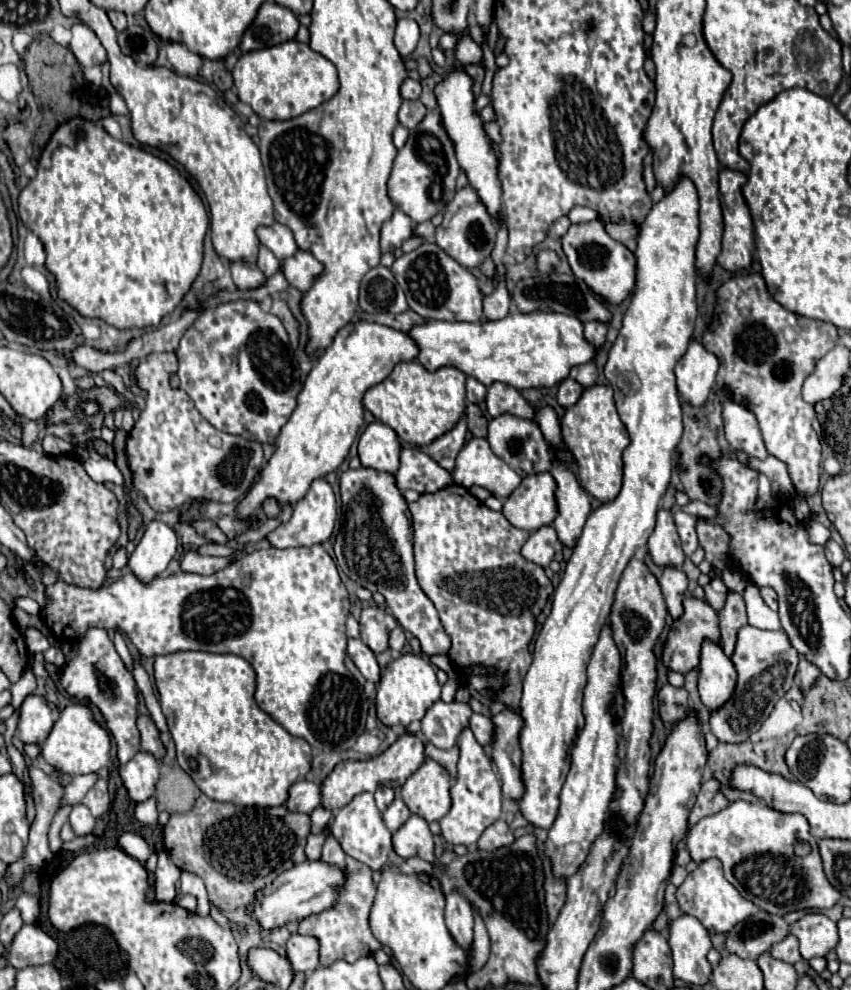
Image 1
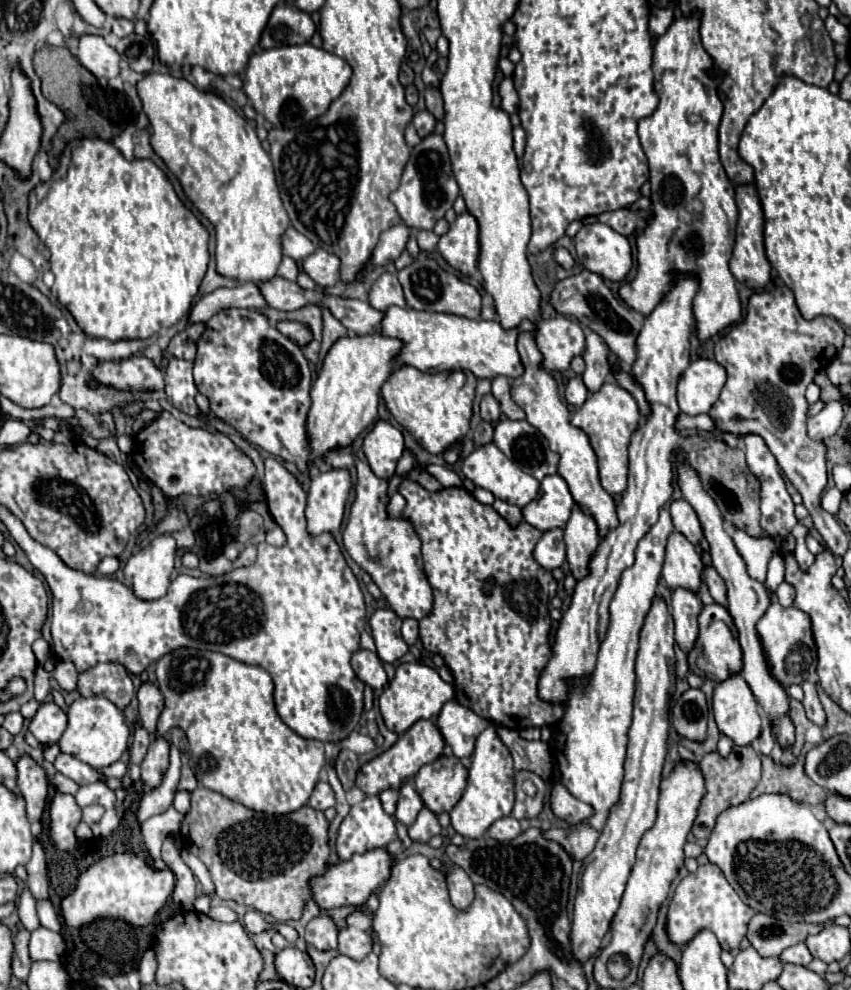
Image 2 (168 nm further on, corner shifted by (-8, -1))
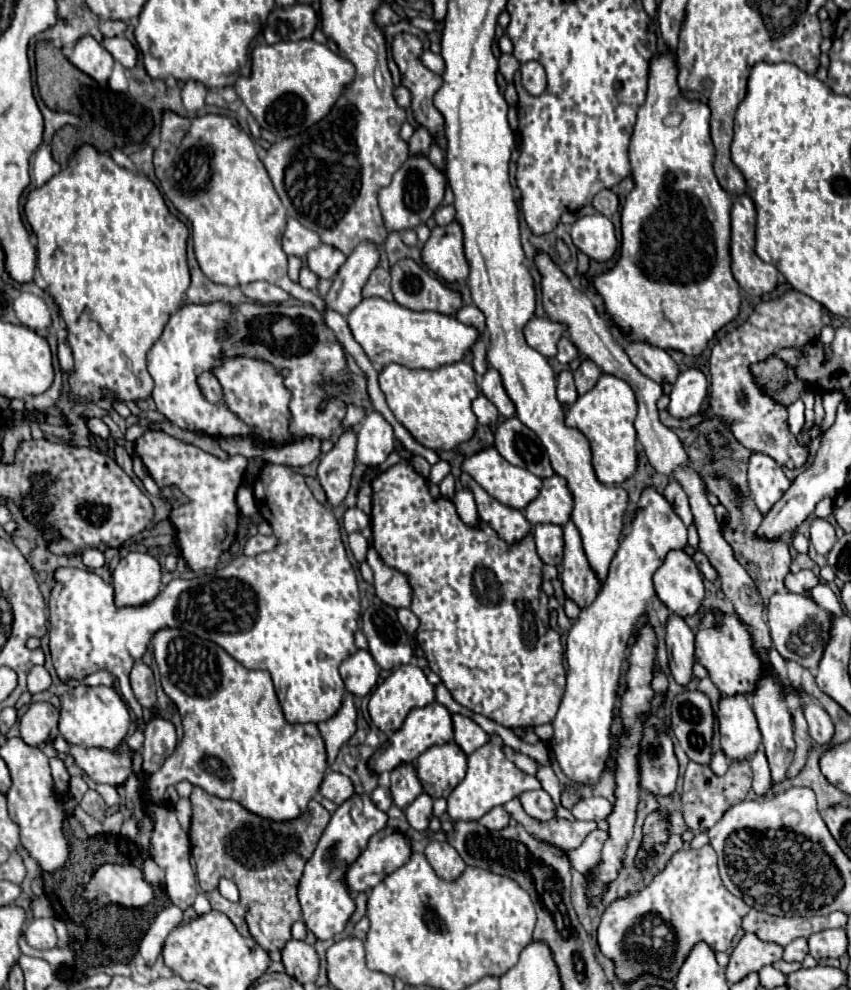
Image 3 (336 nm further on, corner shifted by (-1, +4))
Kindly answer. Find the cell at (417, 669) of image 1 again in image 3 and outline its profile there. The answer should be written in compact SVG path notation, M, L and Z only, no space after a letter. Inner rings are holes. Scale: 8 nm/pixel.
M405 664L399 666L391 672L391 676L387 680L383 680L373 692L371 692L371 700L369 700L369 716L371 722L385 734L393 734L403 726L405 716L409 714L409 710L413 708L421 708L435 702L435 686L427 682L427 676L423 674L423 670L419 666L413 664Z

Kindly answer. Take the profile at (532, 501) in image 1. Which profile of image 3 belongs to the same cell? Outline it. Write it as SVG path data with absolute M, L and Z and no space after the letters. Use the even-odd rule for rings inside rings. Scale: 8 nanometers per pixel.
M551 476L543 480L539 496L523 510L531 524L559 524L569 522L573 510L573 496L567 480L561 476Z

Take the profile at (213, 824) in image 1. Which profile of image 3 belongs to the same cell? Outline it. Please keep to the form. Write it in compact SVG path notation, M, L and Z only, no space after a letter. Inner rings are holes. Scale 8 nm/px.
M193 788L191 804L193 804L193 818L191 818L189 838L191 838L191 854L197 862L197 878L199 878L201 888L215 890L219 884L219 878L233 880L239 888L239 902L247 908L245 920L249 926L249 934L267 952L281 950L291 940L293 922L297 922L301 918L297 886L299 886L299 878L303 874L303 866L313 856L315 844L317 844L319 836L323 834L331 814L317 800L311 800L309 810L303 816L281 824L281 822L271 822L271 820L259 818L233 800L219 800L201 788Z

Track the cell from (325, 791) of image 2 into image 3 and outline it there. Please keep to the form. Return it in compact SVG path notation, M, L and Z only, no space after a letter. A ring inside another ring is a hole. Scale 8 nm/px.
M329 772L329 774L325 776L319 792L321 792L325 798L333 800L337 806L343 804L347 798L351 798L351 796L355 794L353 782L351 782L347 776L339 774L339 772Z

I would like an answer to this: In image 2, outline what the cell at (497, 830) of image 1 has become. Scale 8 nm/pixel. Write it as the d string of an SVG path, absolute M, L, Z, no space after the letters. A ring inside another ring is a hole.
M502 817L498 819L490 829L488 829L488 835L492 839L498 839L498 841L510 841L510 839L516 839L520 835L520 823L518 819L514 817Z

